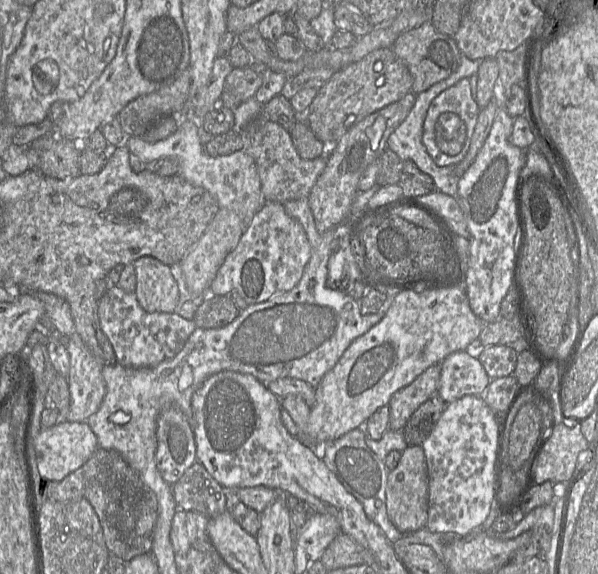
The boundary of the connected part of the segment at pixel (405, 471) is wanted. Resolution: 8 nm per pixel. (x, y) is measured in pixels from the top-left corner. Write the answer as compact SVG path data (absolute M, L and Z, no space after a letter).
M409 445L396 468L388 472L386 487L387 513L393 525L403 534L426 527L428 519L429 478L424 450Z

